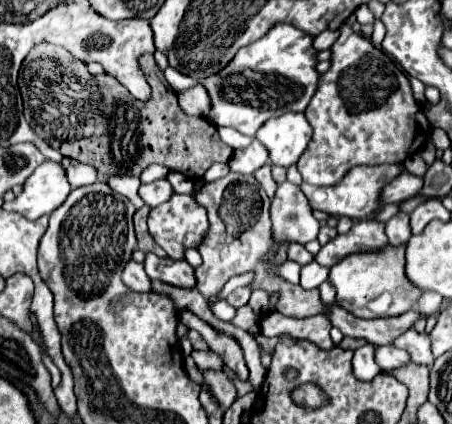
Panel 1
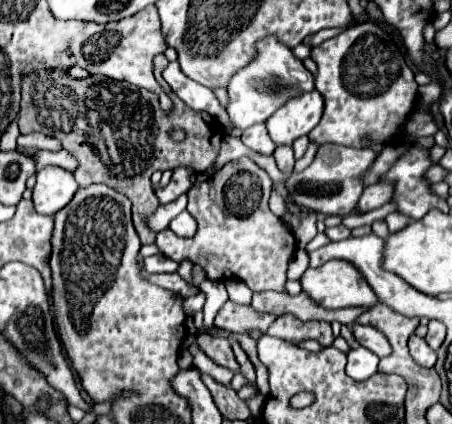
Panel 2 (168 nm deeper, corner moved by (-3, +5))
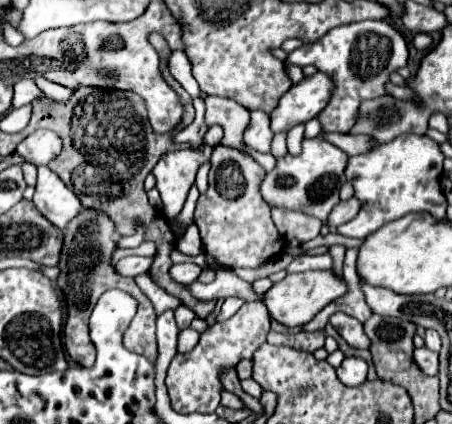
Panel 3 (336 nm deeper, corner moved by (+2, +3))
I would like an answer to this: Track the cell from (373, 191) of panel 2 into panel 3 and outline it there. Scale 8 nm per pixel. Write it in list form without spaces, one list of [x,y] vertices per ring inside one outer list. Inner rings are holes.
[[[351,198],[351,200],[345,200],[345,202],[339,202],[333,212],[329,214],[329,226],[339,226],[339,224],[345,224],[349,220],[353,220],[357,216],[357,210],[361,208],[361,202],[357,198]]]

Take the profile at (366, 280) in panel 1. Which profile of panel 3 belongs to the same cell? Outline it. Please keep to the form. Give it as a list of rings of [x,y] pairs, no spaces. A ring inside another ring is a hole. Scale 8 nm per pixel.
[[[315,270],[303,274],[287,274],[281,282],[273,284],[269,292],[265,292],[265,306],[269,314],[285,324],[285,326],[303,326],[307,324],[319,310],[323,310],[333,300],[341,298],[347,292],[347,284],[343,278],[337,278],[333,270]]]

